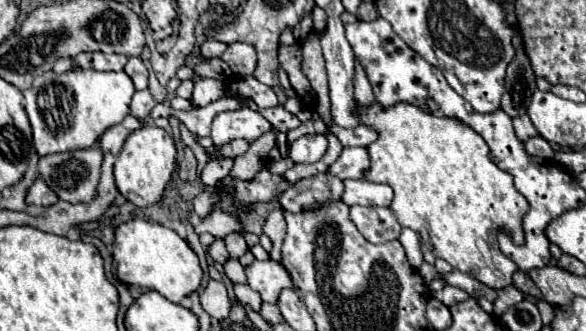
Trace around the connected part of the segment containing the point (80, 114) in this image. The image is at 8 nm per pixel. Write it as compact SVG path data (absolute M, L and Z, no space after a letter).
M77 69L65 71L61 75L53 71L39 75L33 83L33 89L23 93L23 107L33 127L33 145L37 153L49 155L93 147L101 133L105 133L111 125L121 123L129 115L129 103L133 93L133 81L125 71L103 73L93 69Z

